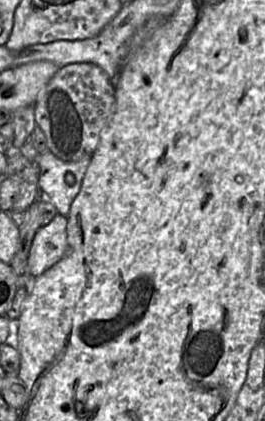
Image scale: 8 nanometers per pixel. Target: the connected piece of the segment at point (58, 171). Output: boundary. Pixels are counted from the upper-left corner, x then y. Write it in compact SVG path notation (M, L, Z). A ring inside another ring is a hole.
M51 151L38 154L36 164L40 169L38 181L40 197L49 200L60 215L68 216L72 202L80 191L91 158L92 155L87 155L78 161L67 162L56 157ZM67 173L75 176L75 184L72 186L65 181Z

